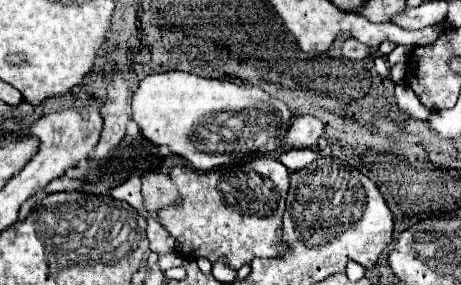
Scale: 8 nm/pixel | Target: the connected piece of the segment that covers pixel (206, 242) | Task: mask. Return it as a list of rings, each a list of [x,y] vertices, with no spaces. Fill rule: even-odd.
[[[254,159],[214,171],[196,171],[176,165],[170,179],[178,187],[178,201],[160,209],[162,227],[176,239],[174,251],[184,259],[206,257],[210,263],[226,261],[240,269],[257,257],[275,258],[292,249],[282,239],[282,213],[290,187],[288,169],[276,159]]]

